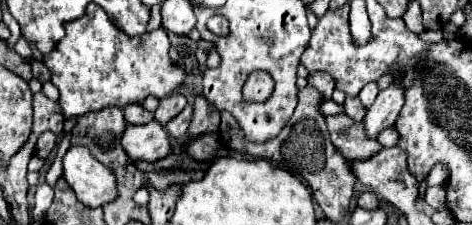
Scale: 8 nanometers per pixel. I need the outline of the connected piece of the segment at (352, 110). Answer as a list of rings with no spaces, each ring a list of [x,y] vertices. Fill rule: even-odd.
[[[347,98],[345,104],[343,104],[343,108],[345,108],[345,114],[347,114],[349,118],[353,118],[355,122],[361,122],[363,116],[365,116],[365,108],[359,104],[357,98]]]

